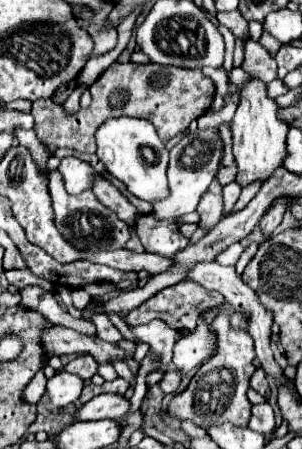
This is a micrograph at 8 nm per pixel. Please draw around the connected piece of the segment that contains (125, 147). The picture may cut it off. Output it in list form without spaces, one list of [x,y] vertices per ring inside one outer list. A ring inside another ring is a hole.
[[[119,117],[109,119],[97,129],[97,157],[105,165],[105,169],[117,177],[121,183],[129,187],[129,191],[149,203],[155,203],[159,199],[165,199],[169,195],[167,187],[167,165],[169,165],[169,149],[159,139],[157,131],[153,129],[153,123],[145,119],[133,119],[133,117]],[[151,147],[155,151],[157,161],[147,163],[141,149]]]

